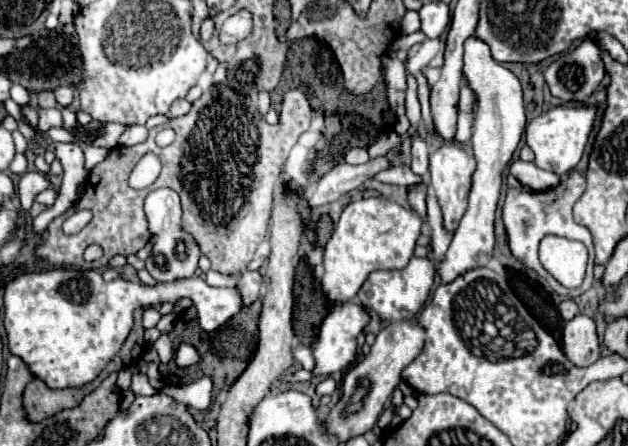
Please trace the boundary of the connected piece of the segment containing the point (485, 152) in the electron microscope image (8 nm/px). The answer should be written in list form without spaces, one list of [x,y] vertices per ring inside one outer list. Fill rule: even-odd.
[[[470,37],[464,43],[464,75],[478,99],[478,107],[474,115],[474,133],[472,133],[472,153],[478,167],[472,179],[468,209],[460,219],[458,229],[454,231],[452,243],[444,259],[438,263],[440,283],[450,283],[458,275],[464,275],[466,271],[488,265],[494,249],[494,213],[502,187],[502,171],[510,163],[512,153],[518,147],[526,127],[520,81],[512,71],[492,61],[492,55],[488,53],[488,45],[484,45],[476,37]]]

